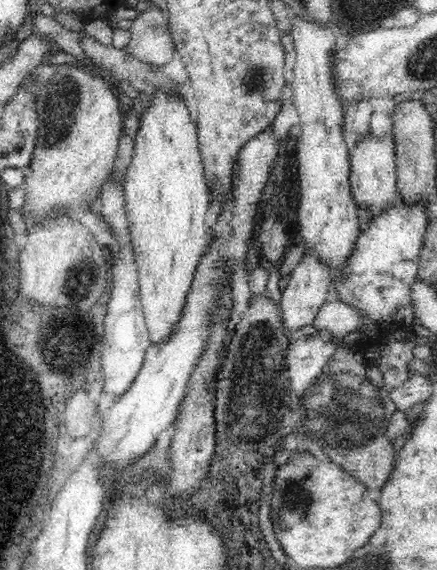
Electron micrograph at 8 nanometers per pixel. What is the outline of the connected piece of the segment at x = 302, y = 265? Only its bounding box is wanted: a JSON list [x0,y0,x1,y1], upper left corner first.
[280,252,329,332]

